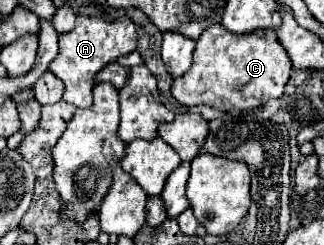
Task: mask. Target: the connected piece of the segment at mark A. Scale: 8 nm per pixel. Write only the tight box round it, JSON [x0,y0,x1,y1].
[48,16,138,108]

